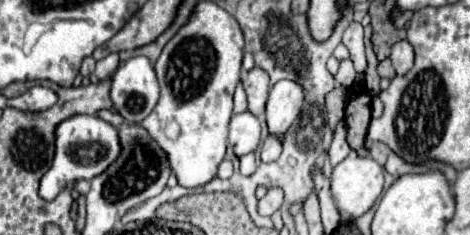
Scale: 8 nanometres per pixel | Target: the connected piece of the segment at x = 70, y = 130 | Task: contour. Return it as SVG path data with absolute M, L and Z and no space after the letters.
M76 114L70 116L68 120L62 120L56 126L56 150L54 150L54 160L48 172L40 180L40 190L38 194L44 200L54 200L62 188L66 188L68 182L78 182L78 180L90 180L98 174L102 174L120 154L120 142L118 142L118 130L100 120L98 116L90 114Z

